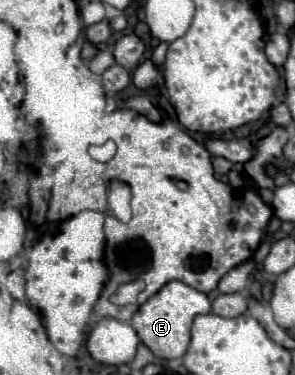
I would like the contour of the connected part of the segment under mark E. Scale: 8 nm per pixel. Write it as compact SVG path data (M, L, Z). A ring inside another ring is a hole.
M169 281L163 285L149 301L145 301L131 319L139 339L153 351L159 359L179 359L185 355L191 341L191 325L195 315L211 313L211 301L205 293L181 283Z

